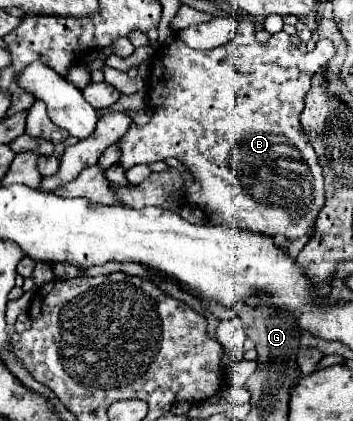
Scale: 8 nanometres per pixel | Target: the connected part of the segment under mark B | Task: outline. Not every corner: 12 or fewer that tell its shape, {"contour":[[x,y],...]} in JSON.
{"contour":[[175,38],[123,170],[177,158],[211,220],[311,238],[299,114],[335,46]]}

